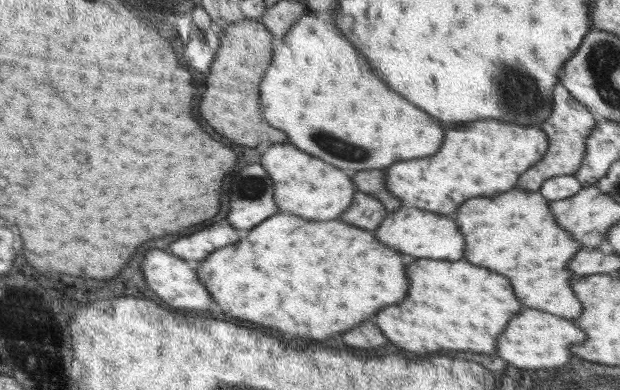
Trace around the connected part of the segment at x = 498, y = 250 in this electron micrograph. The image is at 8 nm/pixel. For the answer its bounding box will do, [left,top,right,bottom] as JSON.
[456,186,583,320]

